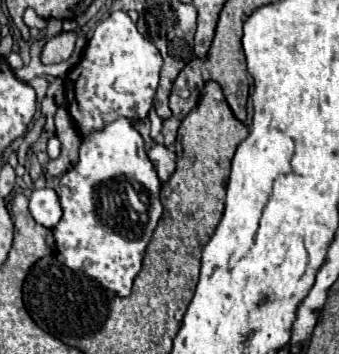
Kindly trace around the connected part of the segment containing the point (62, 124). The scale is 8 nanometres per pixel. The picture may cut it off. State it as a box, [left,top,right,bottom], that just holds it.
[44,109,82,177]

